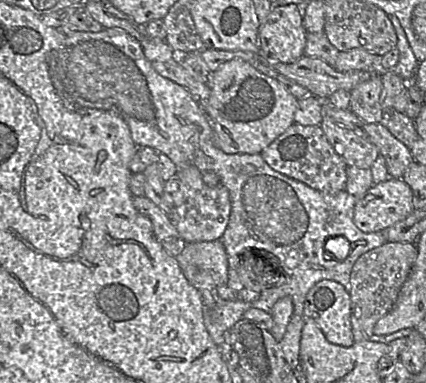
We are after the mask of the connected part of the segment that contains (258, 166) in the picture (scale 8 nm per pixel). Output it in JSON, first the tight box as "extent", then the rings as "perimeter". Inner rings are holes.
{"extent":[49,27,394,346],"perimeter":[[[115,27],[104,28],[100,32],[72,32],[66,34],[62,47],[65,47],[62,52],[58,50],[55,56],[50,58],[49,68],[54,70],[54,75],[58,71],[57,76],[64,83],[64,90],[68,96],[70,96],[70,91],[82,91],[79,105],[111,111],[120,116],[128,124],[132,140],[137,147],[150,147],[159,154],[168,156],[178,169],[195,166],[202,174],[214,172],[220,180],[219,184],[227,188],[231,201],[231,214],[228,226],[220,239],[228,259],[226,285],[233,290],[237,286],[240,266],[239,252],[272,254],[279,260],[286,273],[284,284],[262,291],[254,301],[217,299],[208,311],[205,309],[204,323],[217,346],[224,342],[224,332],[243,319],[244,313],[249,308],[254,307],[271,314],[274,304],[279,299],[290,296],[294,305],[292,316],[302,316],[308,291],[322,280],[336,281],[349,293],[350,274],[355,261],[362,254],[387,242],[383,232],[365,233],[355,225],[353,220],[355,206],[366,191],[374,184],[394,179],[389,174],[383,157],[379,156],[371,169],[348,166],[345,188],[334,195],[322,193],[276,172],[264,161],[261,154],[226,154],[217,148],[213,142],[212,124],[205,111],[184,87],[158,74],[144,55],[141,44],[125,30]],[[335,237],[344,237],[350,242],[350,250],[342,260],[334,259],[331,252],[326,251],[326,242]]]}

